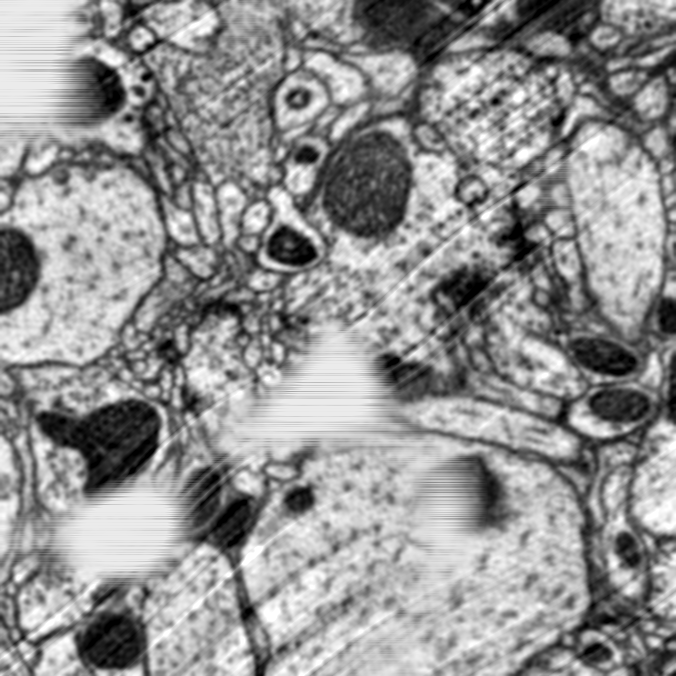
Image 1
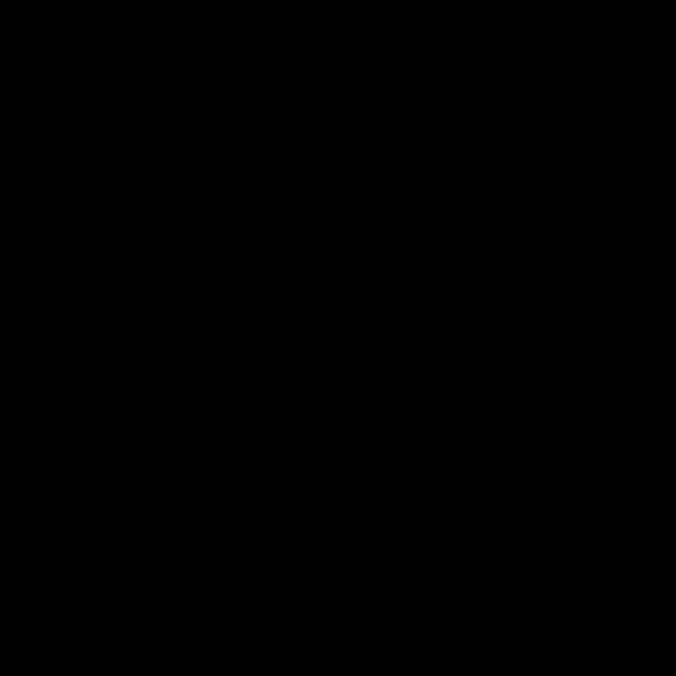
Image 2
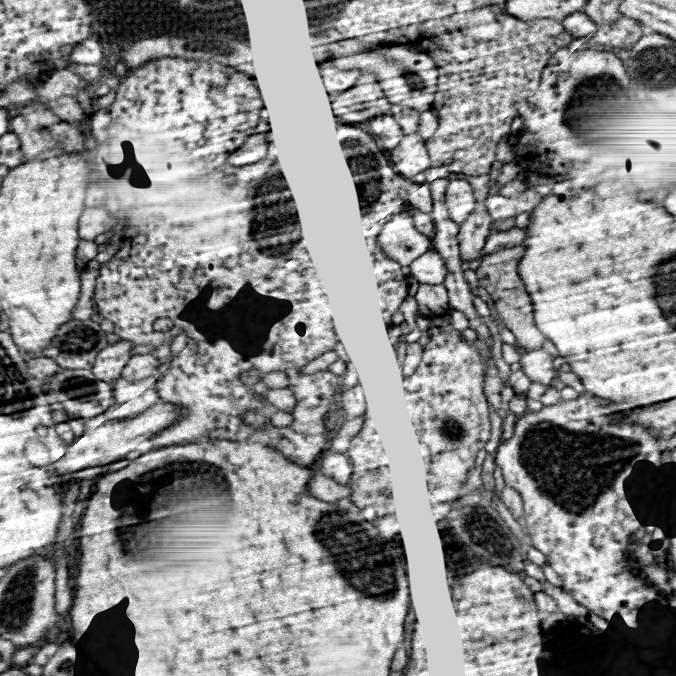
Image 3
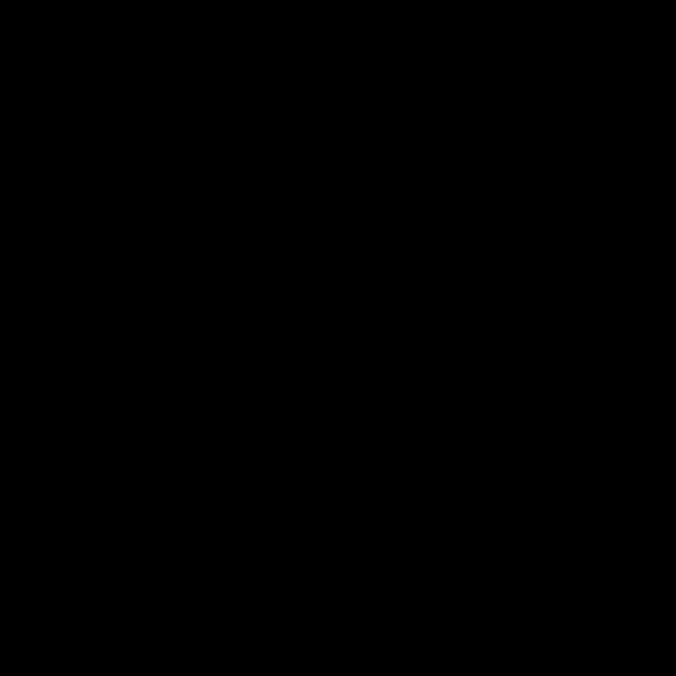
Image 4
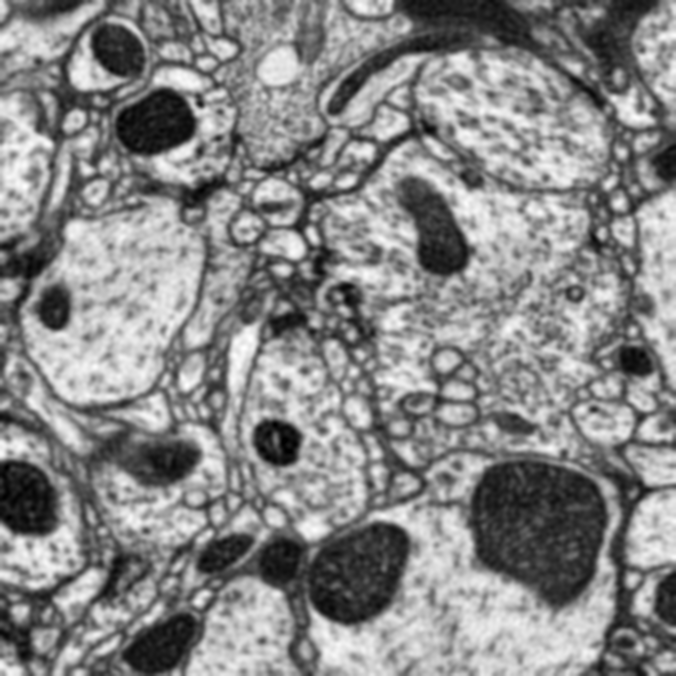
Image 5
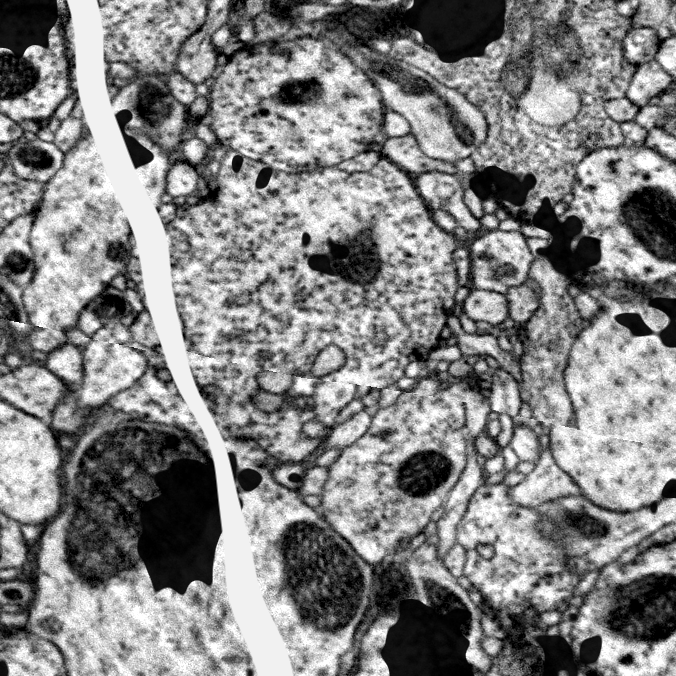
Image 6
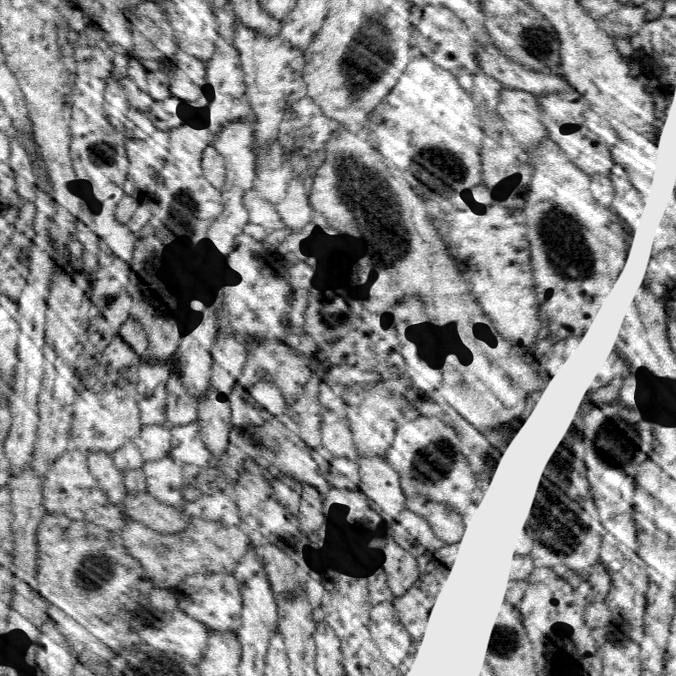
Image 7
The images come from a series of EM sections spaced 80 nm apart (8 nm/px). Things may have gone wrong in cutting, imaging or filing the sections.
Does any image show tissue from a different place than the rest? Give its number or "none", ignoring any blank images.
7

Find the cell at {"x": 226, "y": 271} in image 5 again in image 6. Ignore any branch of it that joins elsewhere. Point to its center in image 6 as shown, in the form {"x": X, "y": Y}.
{"x": 551, "y": 333}

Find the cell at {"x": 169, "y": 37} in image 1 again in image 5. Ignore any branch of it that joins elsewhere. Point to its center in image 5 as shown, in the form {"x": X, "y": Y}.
{"x": 225, "y": 49}

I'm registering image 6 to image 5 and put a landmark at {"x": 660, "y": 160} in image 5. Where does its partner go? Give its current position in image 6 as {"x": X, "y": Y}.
{"x": 161, "y": 98}

